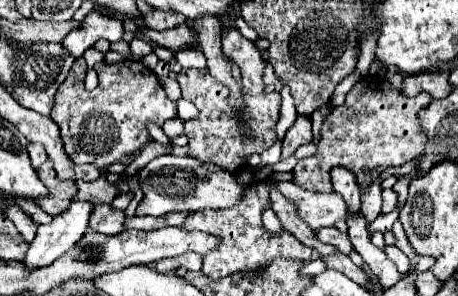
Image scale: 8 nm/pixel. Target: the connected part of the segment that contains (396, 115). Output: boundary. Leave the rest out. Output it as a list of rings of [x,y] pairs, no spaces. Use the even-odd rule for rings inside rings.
[[[378,76],[362,78],[346,94],[346,102],[332,108],[332,112],[324,118],[318,152],[296,164],[292,182],[310,192],[332,192],[330,170],[344,166],[356,174],[360,192],[366,192],[376,178],[362,178],[362,172],[378,174],[386,168],[402,166],[422,154],[426,148],[426,136],[418,132],[418,112],[426,102],[430,102],[430,96],[426,94],[406,98],[392,88],[388,80],[378,80]]]

